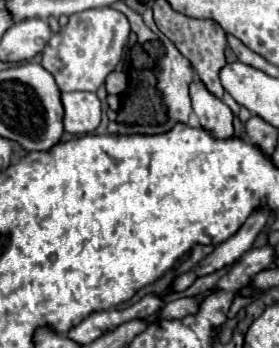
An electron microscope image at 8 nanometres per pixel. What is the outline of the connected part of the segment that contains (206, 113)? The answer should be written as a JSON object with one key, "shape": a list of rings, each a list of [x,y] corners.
{"shape":[[[194,78],[190,84],[190,100],[192,110],[200,120],[200,126],[212,132],[214,138],[230,138],[234,134],[232,128],[232,110],[208,88],[204,88],[204,82]]]}

